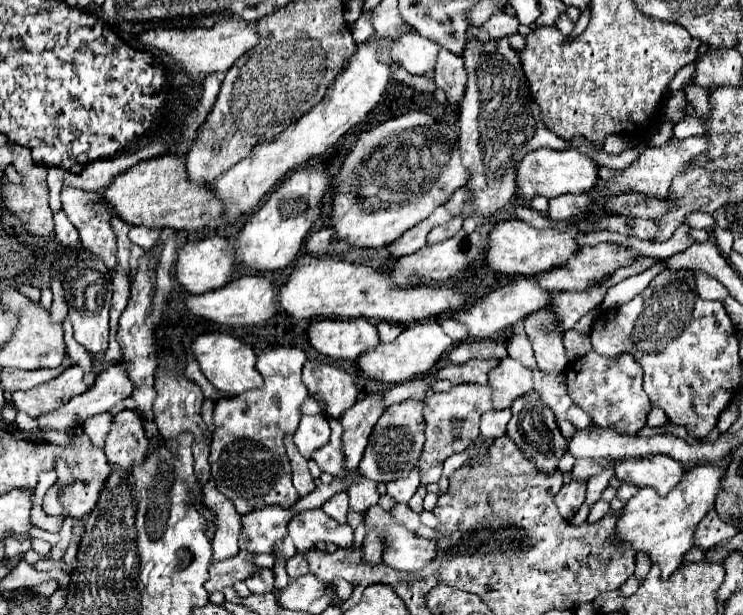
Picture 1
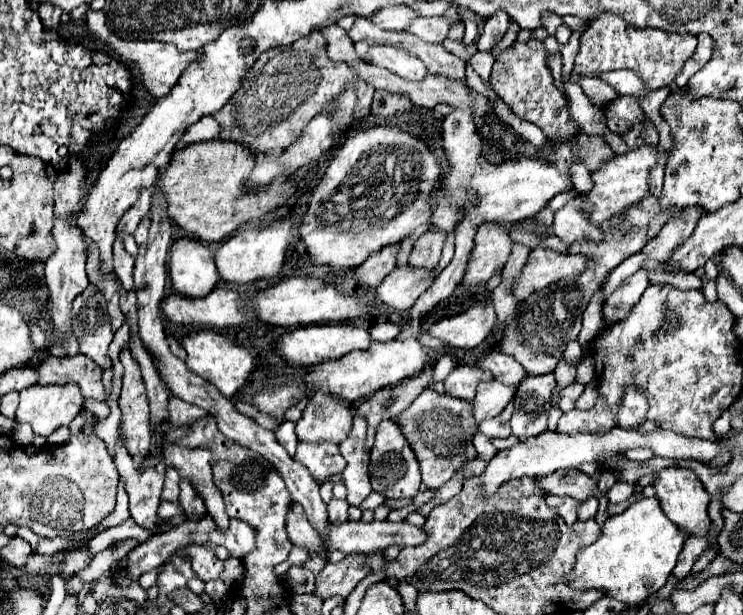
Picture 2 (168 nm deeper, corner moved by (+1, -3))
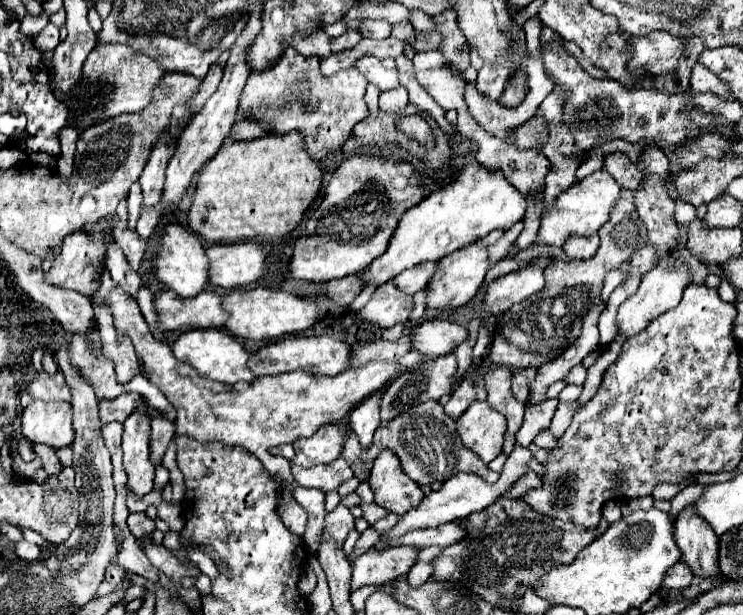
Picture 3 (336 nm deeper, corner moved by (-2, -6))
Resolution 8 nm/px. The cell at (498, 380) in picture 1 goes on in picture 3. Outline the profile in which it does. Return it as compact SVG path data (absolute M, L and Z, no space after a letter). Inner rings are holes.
M475 400L469 410L457 418L457 428L463 444L477 452L485 464L501 452L505 418L501 412L487 406L485 400Z

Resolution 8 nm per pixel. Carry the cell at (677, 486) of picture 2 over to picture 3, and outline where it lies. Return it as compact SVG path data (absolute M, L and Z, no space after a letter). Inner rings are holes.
M691 504L685 506L675 518L675 542L681 550L681 560L693 570L694 576L717 576L719 566L717 566L717 538L715 538L715 532L711 530L711 526L707 526L707 522L703 522L699 518L699 514L695 514L695 510L691 510Z

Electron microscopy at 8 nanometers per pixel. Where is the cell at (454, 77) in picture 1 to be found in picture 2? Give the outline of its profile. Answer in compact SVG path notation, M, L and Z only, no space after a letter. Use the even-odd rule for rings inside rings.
M454 109L444 119L442 145L450 169L440 189L428 201L432 211L430 229L434 231L438 227L444 233L452 233L464 221L464 217L470 217L470 221L476 227L482 223L498 223L508 227L516 221L532 219L540 209L548 205L552 197L572 189L570 177L560 175L556 167L552 167L546 161L522 157L516 161L502 161L496 165L490 163L482 153L482 141L476 133L470 111Z

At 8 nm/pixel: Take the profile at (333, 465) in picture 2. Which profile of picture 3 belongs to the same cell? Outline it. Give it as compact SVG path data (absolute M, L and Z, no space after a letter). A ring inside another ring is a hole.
M339 456L331 464L311 466L311 468L291 464L291 472L293 472L293 478L295 478L295 482L299 486L303 486L303 488L319 488L321 492L337 490L345 480L353 478L353 474L355 474L351 470L351 466L347 466L343 456Z

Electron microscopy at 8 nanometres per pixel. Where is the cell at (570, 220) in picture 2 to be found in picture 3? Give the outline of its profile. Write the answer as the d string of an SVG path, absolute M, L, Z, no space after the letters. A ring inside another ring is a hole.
M593 234L593 236L571 236L567 238L567 242L563 242L563 252L569 256L569 258L589 258L595 254L595 250L599 248L599 236Z

